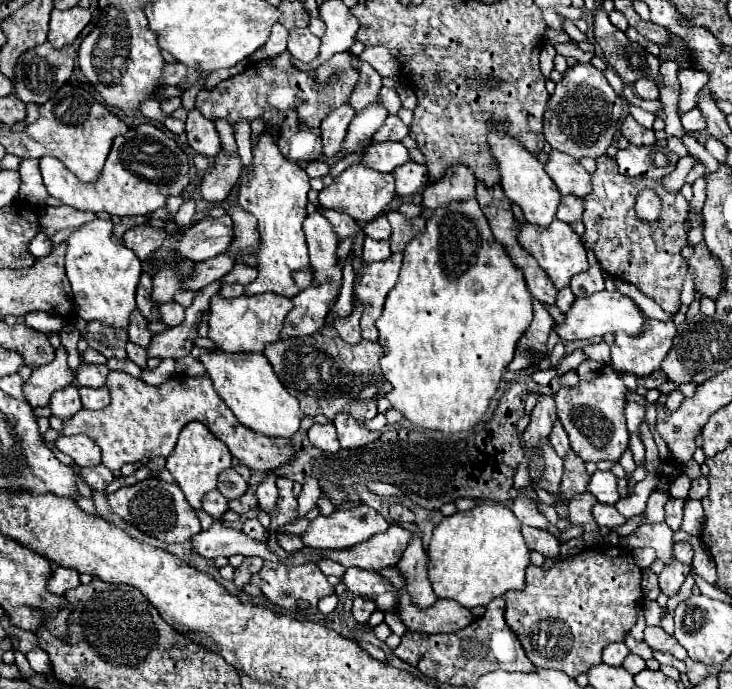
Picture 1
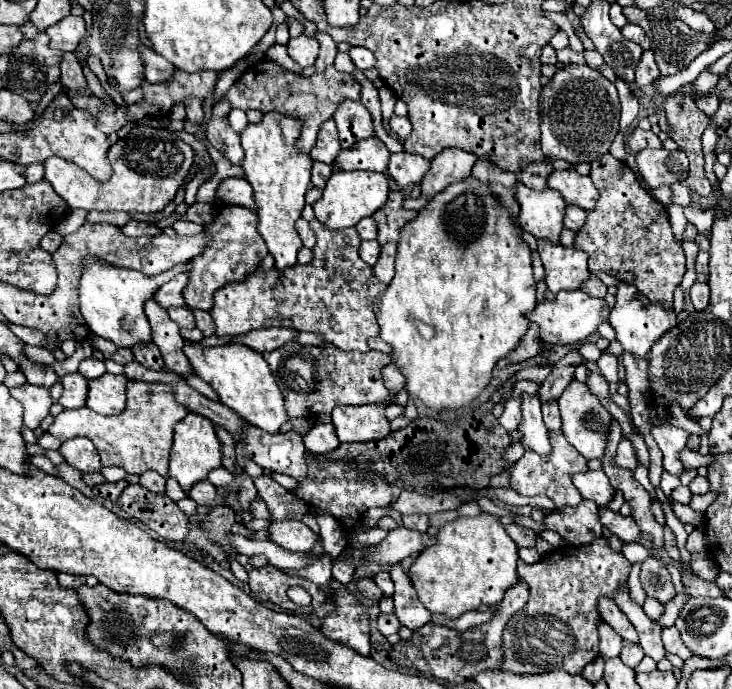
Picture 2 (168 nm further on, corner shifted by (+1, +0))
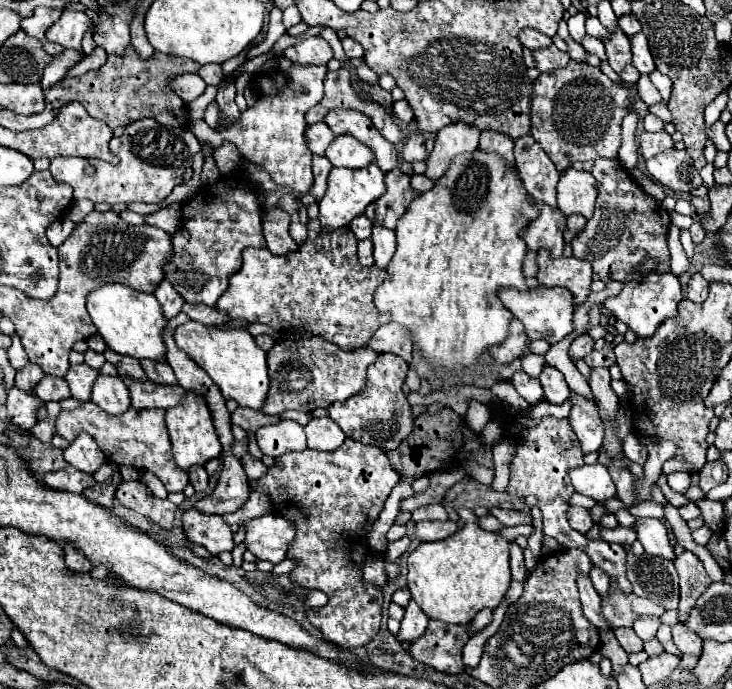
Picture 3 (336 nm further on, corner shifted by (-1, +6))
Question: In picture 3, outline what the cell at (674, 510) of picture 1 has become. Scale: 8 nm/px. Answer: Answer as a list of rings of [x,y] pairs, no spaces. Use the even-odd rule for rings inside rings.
[[[684,551],[682,555],[678,555],[674,565],[676,565],[676,571],[680,575],[680,605],[678,605],[680,615],[678,615],[678,623],[686,623],[686,617],[688,617],[690,609],[694,607],[694,601],[708,589],[708,585],[712,581],[704,571],[702,561],[690,551]]]

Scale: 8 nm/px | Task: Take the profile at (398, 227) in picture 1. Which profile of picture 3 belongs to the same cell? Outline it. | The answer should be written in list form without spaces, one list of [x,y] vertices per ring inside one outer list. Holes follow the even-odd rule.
[[[400,169],[386,173],[384,183],[386,193],[366,209],[366,215],[372,219],[372,223],[394,229],[396,221],[406,213],[412,199],[418,197],[420,193],[410,187],[410,177]]]

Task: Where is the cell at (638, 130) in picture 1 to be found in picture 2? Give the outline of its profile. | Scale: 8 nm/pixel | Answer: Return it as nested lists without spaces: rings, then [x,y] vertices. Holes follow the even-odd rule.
[[[636,127],[636,129],[630,133],[630,137],[628,137],[628,147],[630,147],[634,153],[638,153],[638,151],[642,151],[642,149],[646,149],[646,147],[654,147],[654,149],[662,147],[662,141],[660,141],[658,135],[654,135],[652,131],[644,131],[644,129]]]

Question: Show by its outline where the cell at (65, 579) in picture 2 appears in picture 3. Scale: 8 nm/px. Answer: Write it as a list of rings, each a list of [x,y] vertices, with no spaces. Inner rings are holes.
[[[64,545],[64,553],[66,553],[66,567],[70,571],[90,571],[94,565],[90,565],[90,561],[86,561],[86,557],[82,557],[82,553],[78,553],[78,549]]]

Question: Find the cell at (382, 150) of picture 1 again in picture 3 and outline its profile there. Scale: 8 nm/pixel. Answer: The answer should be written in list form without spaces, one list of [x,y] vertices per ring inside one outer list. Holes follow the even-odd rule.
[[[350,135],[336,137],[324,155],[332,163],[332,167],[358,169],[358,167],[368,167],[374,161],[374,153]]]

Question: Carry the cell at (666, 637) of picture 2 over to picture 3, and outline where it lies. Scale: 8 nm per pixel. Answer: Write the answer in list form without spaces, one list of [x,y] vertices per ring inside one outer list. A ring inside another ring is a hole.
[[[678,623],[672,627],[672,641],[678,645],[678,649],[682,653],[688,653],[688,655],[700,655],[702,653],[702,639],[694,631],[686,629],[686,625]]]

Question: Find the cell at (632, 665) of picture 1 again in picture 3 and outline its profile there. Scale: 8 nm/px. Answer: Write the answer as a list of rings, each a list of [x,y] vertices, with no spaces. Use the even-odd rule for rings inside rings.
[[[620,627],[620,629],[614,629],[614,633],[626,653],[638,653],[642,649],[642,639],[632,629]]]

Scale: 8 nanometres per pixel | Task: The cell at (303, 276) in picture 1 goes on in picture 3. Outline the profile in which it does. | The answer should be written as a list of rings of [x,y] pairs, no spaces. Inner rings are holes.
[[[308,219],[308,239],[298,247],[294,253],[286,255],[272,255],[266,247],[262,249],[244,249],[244,265],[240,267],[238,273],[230,277],[228,289],[222,293],[218,299],[216,307],[220,311],[228,311],[232,319],[246,319],[250,323],[264,323],[270,325],[276,331],[286,331],[286,329],[306,329],[316,333],[318,337],[338,345],[340,349],[352,349],[352,347],[362,347],[366,341],[374,335],[374,331],[390,323],[390,317],[376,309],[374,305],[374,291],[382,285],[386,271],[378,269],[376,265],[372,267],[362,267],[356,257],[356,237],[350,233],[348,227],[336,229],[336,231],[324,231],[318,223],[318,219]]]

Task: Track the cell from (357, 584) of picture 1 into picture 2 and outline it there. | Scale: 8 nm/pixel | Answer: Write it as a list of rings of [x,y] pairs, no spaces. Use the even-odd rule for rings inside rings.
[[[380,571],[374,575],[374,583],[384,591],[386,597],[392,597],[392,591],[394,591],[394,583],[390,579],[390,573],[388,571]]]

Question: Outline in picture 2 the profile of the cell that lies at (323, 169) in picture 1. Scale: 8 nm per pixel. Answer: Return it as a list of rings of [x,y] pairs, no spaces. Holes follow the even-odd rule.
[[[314,161],[314,165],[312,165],[312,183],[314,183],[314,187],[324,189],[330,175],[332,175],[332,165],[324,165],[320,161]]]

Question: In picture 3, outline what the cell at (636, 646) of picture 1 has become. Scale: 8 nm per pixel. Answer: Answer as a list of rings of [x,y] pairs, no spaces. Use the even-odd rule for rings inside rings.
[[[592,565],[590,579],[592,579],[596,591],[600,593],[600,597],[606,597],[608,595],[608,587],[610,587],[610,577],[606,577],[606,573],[602,573],[602,569],[598,569],[596,565]]]

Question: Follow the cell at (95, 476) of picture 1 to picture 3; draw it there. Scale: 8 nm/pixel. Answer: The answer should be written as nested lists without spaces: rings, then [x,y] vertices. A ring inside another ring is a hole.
[[[66,467],[62,471],[54,471],[54,473],[46,473],[42,477],[44,485],[50,485],[50,489],[64,489],[70,493],[82,493],[86,487],[94,485],[92,475],[88,473],[80,473],[74,467]]]

